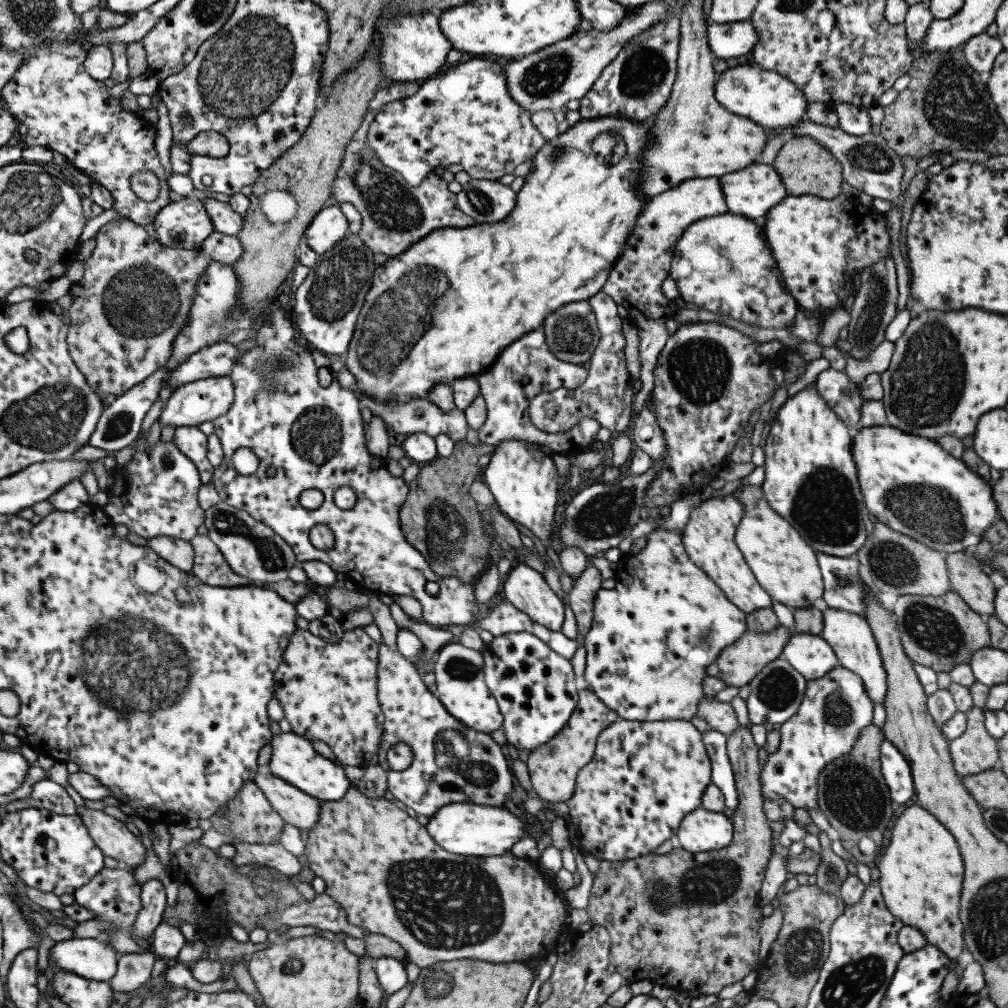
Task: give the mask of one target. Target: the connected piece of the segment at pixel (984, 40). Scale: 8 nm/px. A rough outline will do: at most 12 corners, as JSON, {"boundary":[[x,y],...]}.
{"boundary":[[985,32],[960,48],[967,64],[984,77],[1003,50]]}

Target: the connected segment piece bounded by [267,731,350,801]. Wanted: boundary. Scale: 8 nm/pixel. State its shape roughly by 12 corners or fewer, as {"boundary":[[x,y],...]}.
{"boundary":[[290,732],[270,738],[269,773],[322,801],[349,786],[343,769]]}

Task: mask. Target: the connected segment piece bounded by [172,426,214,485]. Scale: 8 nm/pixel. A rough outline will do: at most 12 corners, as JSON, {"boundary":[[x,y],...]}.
{"boundary":[[176,426],[172,441],[197,469],[201,485],[214,469],[206,436],[194,426]]}

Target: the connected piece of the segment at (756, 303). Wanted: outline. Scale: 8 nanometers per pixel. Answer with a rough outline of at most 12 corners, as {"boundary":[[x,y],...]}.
{"boundary":[[753,220],[693,222],[668,278],[699,309],[784,328],[797,304]]}

